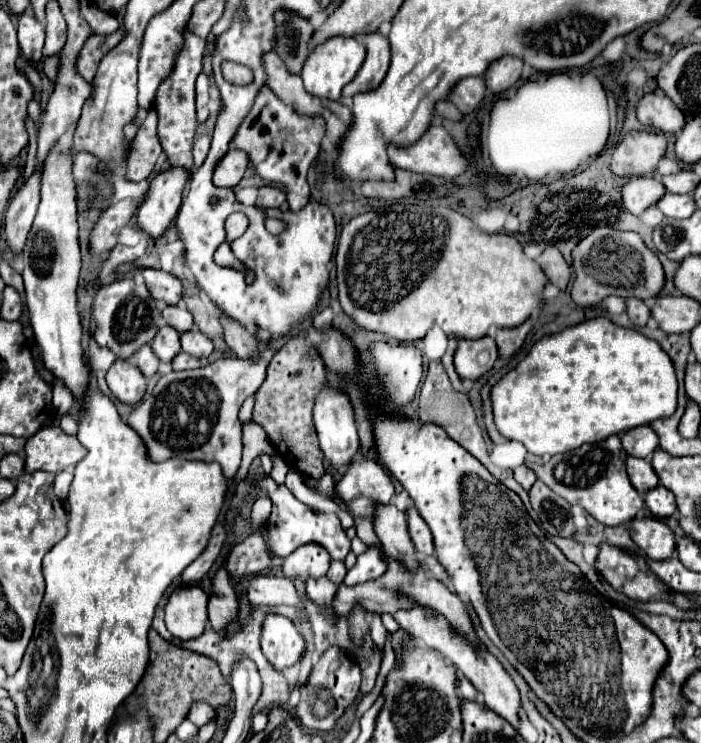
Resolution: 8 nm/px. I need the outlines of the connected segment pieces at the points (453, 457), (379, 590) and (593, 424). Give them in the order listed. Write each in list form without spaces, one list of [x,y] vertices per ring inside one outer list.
[[[372,409],[372,421],[378,461],[408,491],[414,507],[434,535],[436,559],[442,567],[446,567],[456,593],[470,599],[470,605],[474,607],[486,635],[500,649],[500,635],[496,635],[496,627],[492,627],[492,615],[488,615],[488,603],[484,603],[484,591],[480,591],[480,575],[476,575],[472,551],[464,547],[464,527],[460,527],[460,515],[464,515],[464,499],[468,499],[468,491],[478,491],[484,483],[496,483],[496,479],[474,455],[450,439],[438,425],[416,427],[410,419],[386,417],[376,413],[376,409]]]
[[[390,559],[390,567],[388,571],[380,577],[380,579],[374,579],[374,581],[368,581],[368,583],[362,583],[362,585],[354,585],[354,587],[344,587],[340,585],[338,593],[336,593],[336,599],[334,599],[334,609],[338,615],[346,617],[348,611],[356,605],[356,603],[362,603],[368,613],[396,613],[398,609],[412,609],[414,605],[420,605],[420,607],[428,607],[440,615],[444,615],[448,619],[448,625],[452,627],[452,631],[464,639],[468,639],[472,645],[480,647],[480,641],[478,641],[478,635],[472,627],[472,619],[470,619],[470,613],[468,613],[468,605],[452,591],[448,591],[440,581],[436,581],[434,577],[430,577],[424,567],[420,565],[418,571],[410,571],[406,569],[400,561],[396,559]]]
[[[596,317],[590,321],[584,321],[576,327],[568,327],[562,333],[556,335],[548,335],[542,341],[538,341],[530,353],[522,359],[522,363],[512,369],[500,383],[496,383],[492,387],[492,407],[494,407],[494,421],[498,431],[506,437],[506,439],[514,439],[524,443],[524,447],[528,449],[528,453],[532,455],[558,455],[558,453],[568,453],[574,451],[578,447],[582,447],[584,443],[600,443],[600,439],[608,439],[608,435],[616,435],[616,433],[626,433],[634,427],[640,425],[650,425],[656,419],[662,417],[670,417],[676,407],[678,407],[678,379],[676,379],[676,371],[672,365],[672,359],[668,357],[668,353],[660,347],[658,341],[652,341],[648,337],[644,337],[640,331],[636,329],[626,329],[620,327],[616,323],[612,323],[606,317]]]

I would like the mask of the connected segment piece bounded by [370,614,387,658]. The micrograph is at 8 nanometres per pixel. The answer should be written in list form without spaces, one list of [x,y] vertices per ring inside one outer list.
[[[380,614],[372,615],[370,622],[370,634],[375,645],[380,649],[380,653],[383,658],[387,631],[383,626]]]

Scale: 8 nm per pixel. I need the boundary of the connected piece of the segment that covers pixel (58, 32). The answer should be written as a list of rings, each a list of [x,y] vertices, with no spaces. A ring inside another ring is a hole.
[[[50,1],[46,5],[46,43],[44,57],[58,55],[66,43],[66,21],[62,17],[58,1]]]

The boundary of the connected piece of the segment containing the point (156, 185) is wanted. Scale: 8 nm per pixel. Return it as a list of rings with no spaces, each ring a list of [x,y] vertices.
[[[176,167],[160,173],[150,183],[150,195],[138,209],[138,227],[148,237],[162,237],[176,219],[182,205],[182,189],[188,179],[188,171]]]

